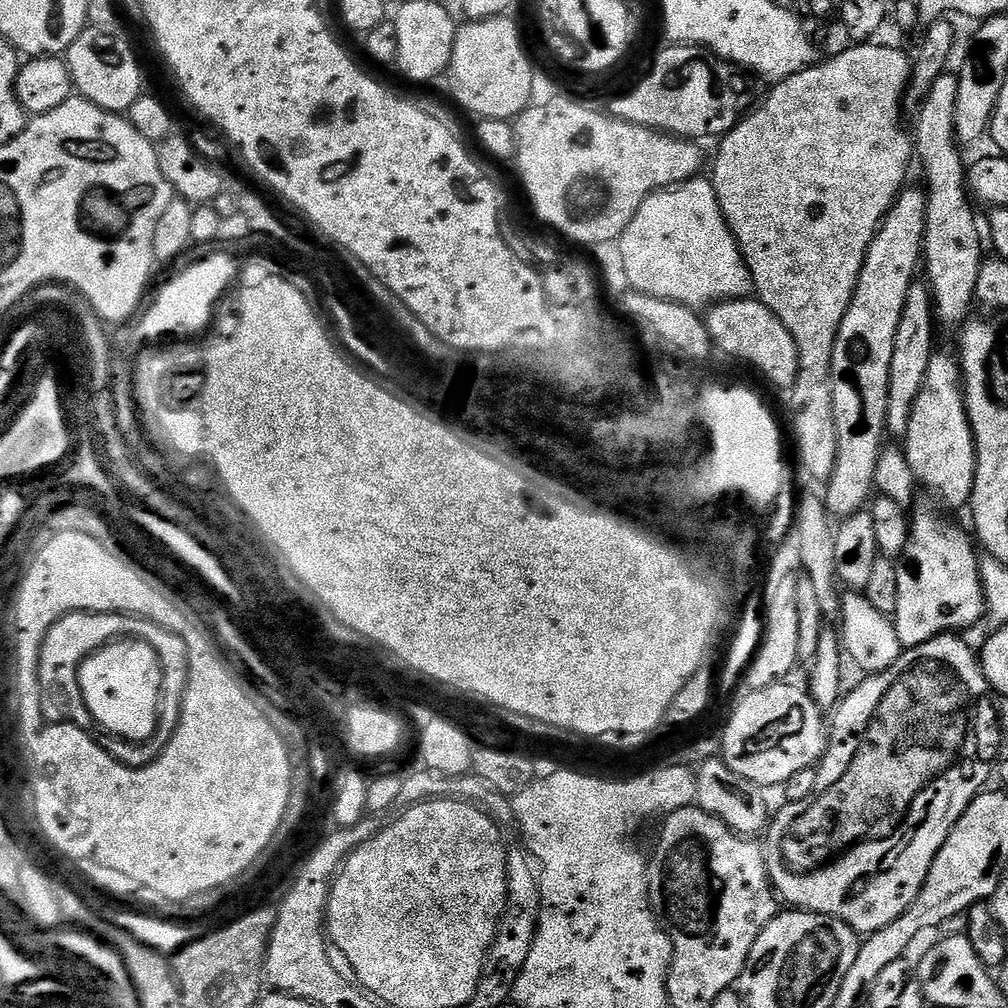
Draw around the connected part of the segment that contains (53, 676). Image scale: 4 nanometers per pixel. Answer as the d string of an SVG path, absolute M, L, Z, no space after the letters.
M71 612L58 622L54 622L54 626L50 626L42 642L38 661L40 667L38 688L46 698L46 702L56 704L56 709L63 710L70 722L74 722L78 728L91 729L94 721L82 698L80 664L90 654L117 640L141 640L142 643L149 644L158 654L160 669L164 675L164 690L160 693L158 734L145 740L123 740L120 736L104 734L99 737L98 742L119 764L124 764L128 768L145 768L163 754L164 748L171 742L176 732L176 725L180 722L184 692L188 688L188 641L183 636L170 631L169 628L163 628L153 620L142 620L127 614Z

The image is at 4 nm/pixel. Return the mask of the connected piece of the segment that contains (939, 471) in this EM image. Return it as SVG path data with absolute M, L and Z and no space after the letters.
M933 355L926 370L925 381L918 391L909 418L909 430L902 439L902 451L910 466L913 477L920 480L948 508L960 508L969 503L974 490L976 477L976 437L972 434L972 424L968 420L968 411L964 405L964 385L959 359L955 355Z

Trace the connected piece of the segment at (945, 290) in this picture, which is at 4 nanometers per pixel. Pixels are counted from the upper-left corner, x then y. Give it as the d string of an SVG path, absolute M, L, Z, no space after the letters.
M949 74L937 77L918 107L914 131L914 156L924 167L924 180L928 183L928 217L924 227L922 260L926 268L928 264L926 280L930 285L934 312L941 325L959 325L969 315L968 307L976 300L976 283L982 263L980 228L976 225L973 201L966 187L966 160L960 157L962 148L956 138L957 102L957 77Z

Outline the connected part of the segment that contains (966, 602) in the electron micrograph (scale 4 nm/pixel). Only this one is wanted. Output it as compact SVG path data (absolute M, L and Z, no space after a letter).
M920 512L911 517L902 557L903 563L908 564L901 563L898 567L898 606L894 613L901 649L922 646L922 642L930 642L935 636L956 634L964 630L960 628L972 628L984 620L984 591L980 581L978 548L973 537L969 533L968 536L958 525L951 524L936 512Z

